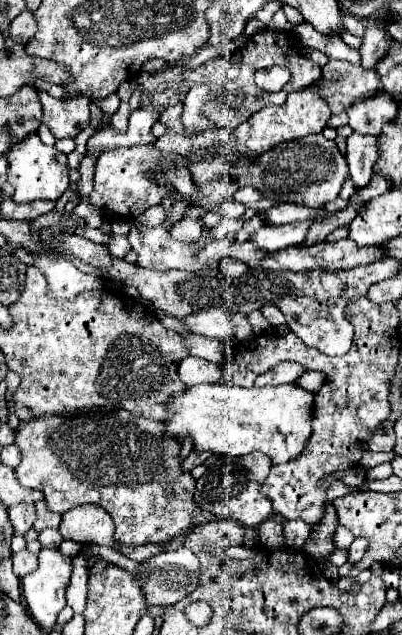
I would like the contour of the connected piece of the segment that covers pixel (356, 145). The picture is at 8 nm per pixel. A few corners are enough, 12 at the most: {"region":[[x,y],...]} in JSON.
{"region":[[347,137],[349,177],[361,189],[371,181],[377,139]]}

